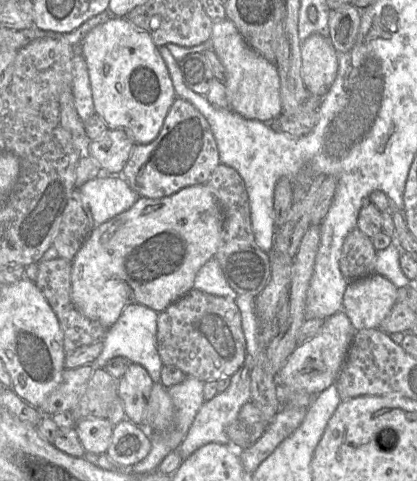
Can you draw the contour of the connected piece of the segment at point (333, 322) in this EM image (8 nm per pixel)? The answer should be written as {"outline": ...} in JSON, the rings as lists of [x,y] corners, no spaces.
{"outline":[[[342,310],[325,319],[315,337],[295,348],[277,373],[277,383],[312,395],[324,391],[336,383],[355,333],[349,317]]]}

